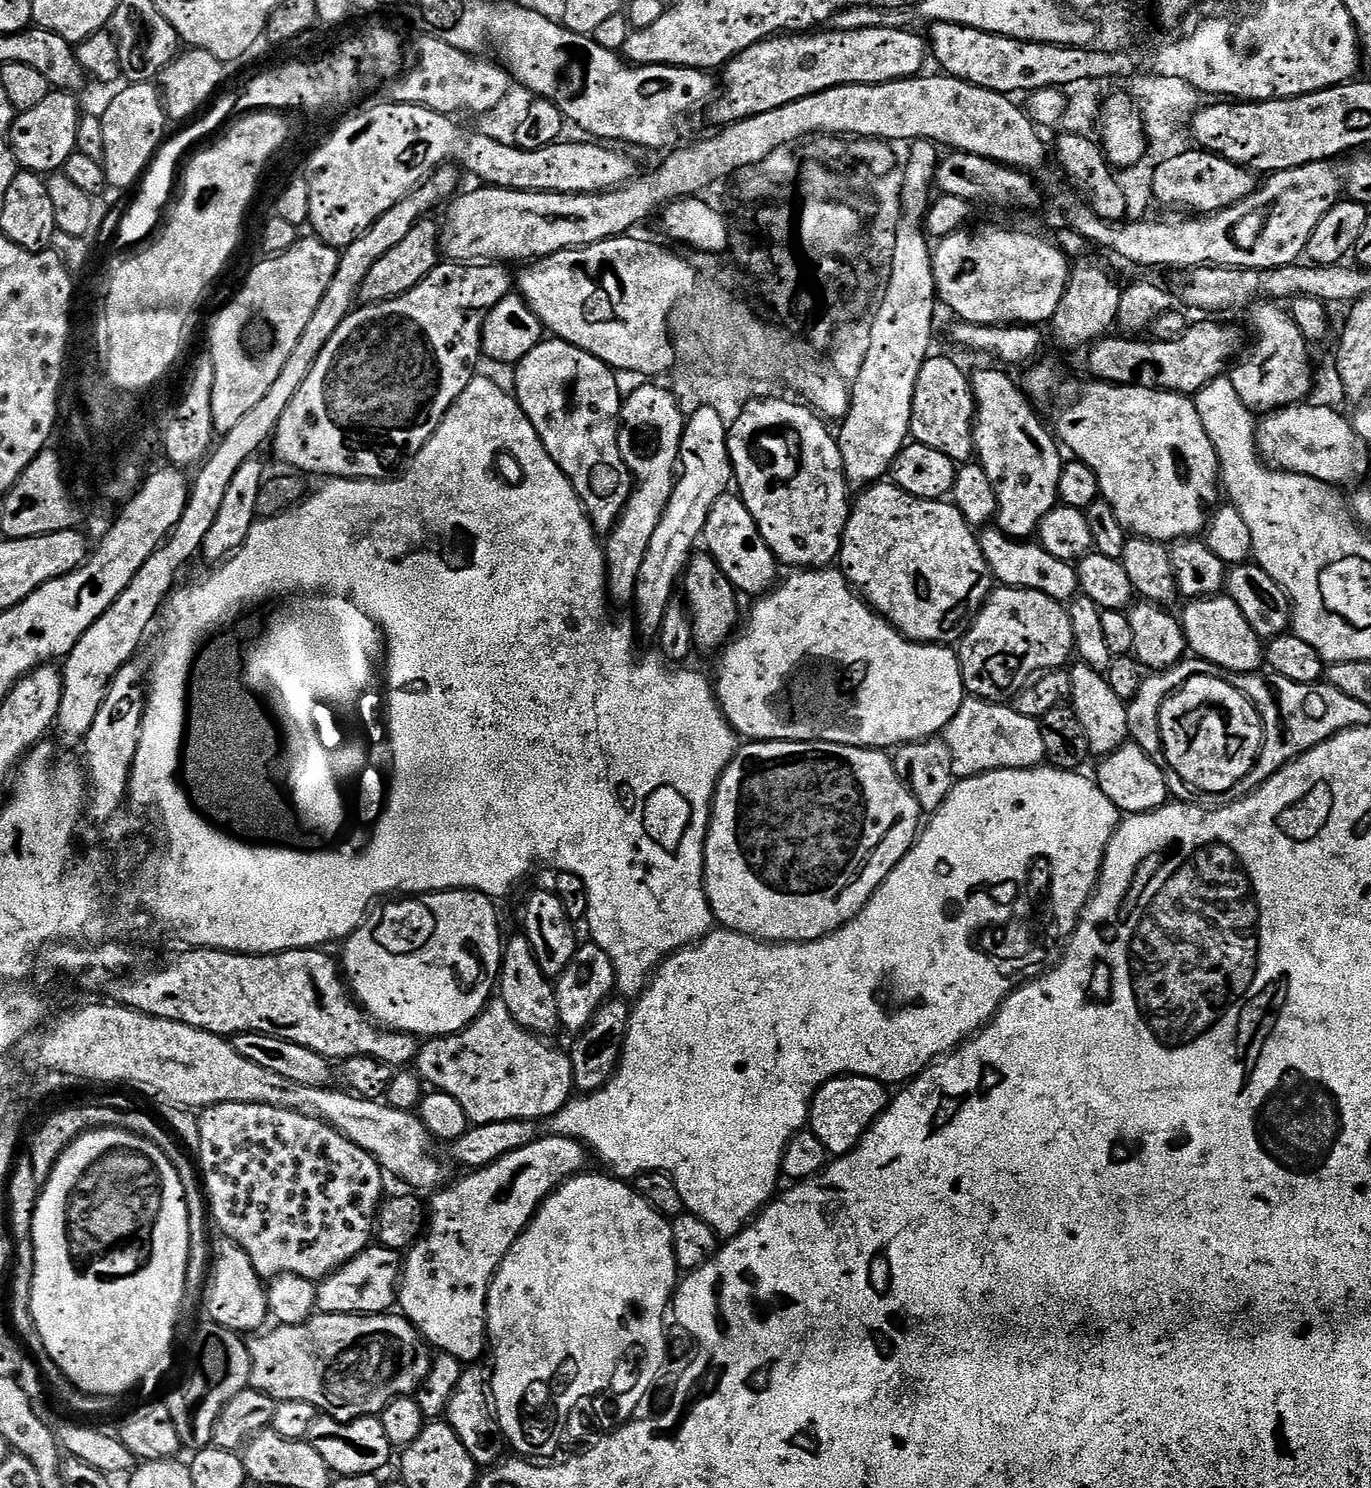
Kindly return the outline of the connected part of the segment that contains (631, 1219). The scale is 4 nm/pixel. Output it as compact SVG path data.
M581 1174L573 1176L570 1180L565 1180L543 1204L536 1210L536 1215L532 1217L532 1221L528 1223L528 1227L524 1229L524 1233L514 1242L514 1246L508 1251L508 1257L500 1263L500 1269L496 1271L496 1277L492 1279L491 1286L488 1287L488 1327L486 1329L486 1340L490 1345L490 1356L492 1352L492 1364L490 1363L490 1379L492 1382L492 1403L496 1405L496 1417L500 1423L500 1431L506 1441L507 1447L512 1448L517 1457L520 1458L540 1458L536 1456L552 1456L562 1446L563 1427L565 1425L564 1414L567 1410L573 1409L575 1404L584 1396L589 1395L594 1390L598 1390L617 1381L623 1382L629 1390L642 1390L648 1384L648 1379L652 1377L652 1371L656 1369L657 1362L660 1361L660 1312L664 1312L664 1303L674 1295L678 1287L678 1269L676 1259L674 1258L674 1246L672 1245L672 1225L663 1216L659 1216L657 1212L636 1193L635 1187L631 1183L625 1182L623 1179L617 1178L615 1175L608 1176L588 1176L589 1174Z

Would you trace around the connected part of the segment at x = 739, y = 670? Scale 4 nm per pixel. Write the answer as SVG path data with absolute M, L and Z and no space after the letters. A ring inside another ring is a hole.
M839 567L796 570L791 574L793 576L788 576L785 580L783 577L771 592L765 592L753 603L756 605L753 606L749 616L747 613L746 623L739 629L738 635L723 645L722 651L719 653L721 656L720 665L716 668L716 680L714 676L716 703L719 704L721 712L728 720L728 725L732 727L732 731L736 733L737 737L748 742L758 740L821 740L842 746L895 750L902 744L939 737L943 733L940 731L952 719L957 719L960 716L960 707L966 698L966 693L962 682L960 657L955 647L942 644L917 644L916 641L907 640L905 636L901 636L896 628L893 628L883 616L879 616L865 602L863 596L849 584Z

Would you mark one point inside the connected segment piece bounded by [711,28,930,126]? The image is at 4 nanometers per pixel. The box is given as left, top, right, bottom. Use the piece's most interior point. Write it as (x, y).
(774, 72)

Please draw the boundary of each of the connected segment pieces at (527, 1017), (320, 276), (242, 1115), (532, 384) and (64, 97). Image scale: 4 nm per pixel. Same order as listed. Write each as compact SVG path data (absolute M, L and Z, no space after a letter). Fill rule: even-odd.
M517 934L502 944L500 960L500 992L498 999L510 1010L514 1022L528 1032L535 1032L537 1036L552 1038L555 1032L561 1031L560 1015L558 1014L558 998L555 983L538 966L538 958L534 958L534 950L530 946L527 936Z
M309 238L297 239L290 250L280 256L268 256L261 264L252 268L252 273L244 280L244 289L217 314L212 320L212 329L208 332L208 344L212 347L210 359L214 366L214 390L212 391L212 417L217 433L234 430L234 425L253 408L270 390L278 378L282 366L290 362L290 353L298 346L302 330L310 323L318 302L326 294L335 271L339 268L341 253L323 241Z
M215 1104L213 1108L203 1109L199 1113L199 1120L201 1146L198 1151L198 1172L202 1177L202 1187L206 1193L206 1203L210 1209L211 1219L215 1227L217 1224L224 1231L221 1233L227 1239L234 1241L246 1252L246 1258L250 1258L261 1280L271 1282L280 1276L292 1274L298 1278L321 1282L332 1272L338 1271L346 1262L362 1254L373 1243L377 1235L377 1216L386 1196L386 1193L384 1194L386 1173L369 1152L362 1150L362 1146L350 1142L350 1138L342 1135L337 1128L331 1128L325 1120L319 1120L313 1116L265 1104Z
M555 338L541 340L538 346L534 346L534 350L530 350L530 354L526 354L526 358L515 365L514 372L516 401L526 418L530 418L538 438L542 438L546 454L550 454L550 458L558 462L562 474L570 478L570 486L574 486L580 495L584 513L592 519L592 527L600 534L611 533L634 487L632 473L626 462L622 462L622 450L618 450L622 391L616 381L617 373L606 362L594 358L594 354L586 354L586 350L578 350L578 346Z
M54 90L34 110L19 113L12 121L8 132L8 144L12 148L12 157L25 172L56 174L63 169L66 158L76 151L78 126L82 109L68 90Z

